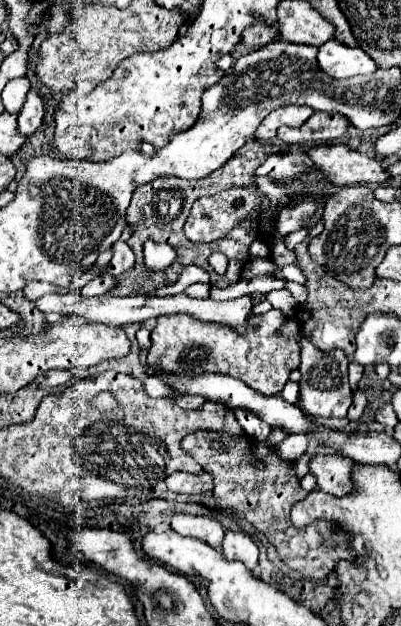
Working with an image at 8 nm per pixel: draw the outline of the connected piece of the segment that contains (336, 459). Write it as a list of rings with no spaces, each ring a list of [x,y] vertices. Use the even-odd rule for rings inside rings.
[[[314,455],[310,471],[318,479],[318,489],[330,495],[348,495],[354,491],[352,469],[356,461],[344,455]]]

